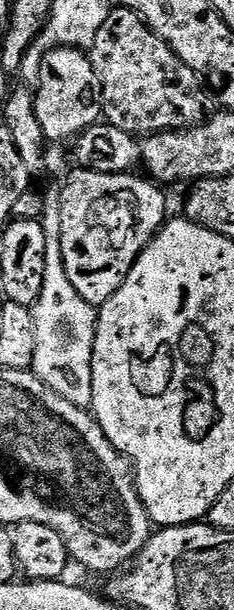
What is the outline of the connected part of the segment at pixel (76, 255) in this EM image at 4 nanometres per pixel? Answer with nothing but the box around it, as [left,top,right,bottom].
[60,168,166,306]

